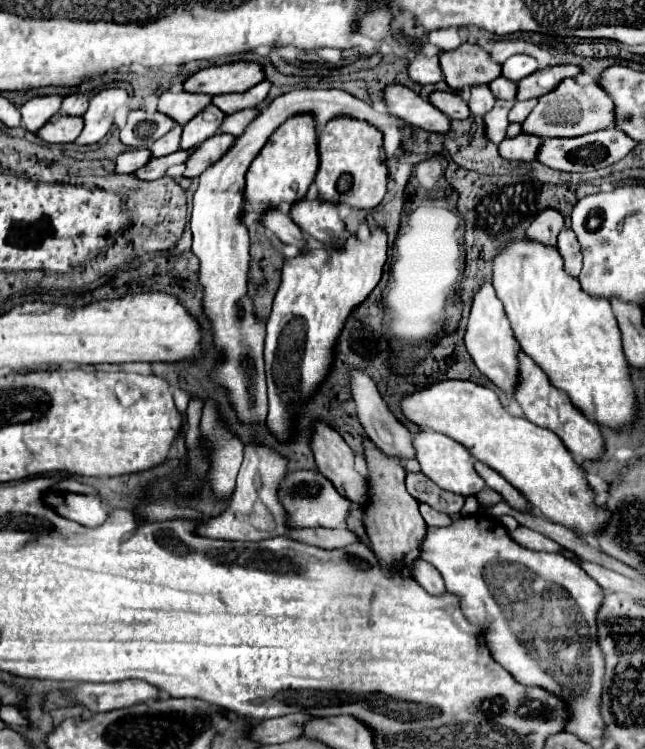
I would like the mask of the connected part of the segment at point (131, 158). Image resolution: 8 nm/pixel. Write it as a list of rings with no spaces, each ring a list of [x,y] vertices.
[[[135,149],[135,151],[119,153],[115,157],[115,173],[135,173],[147,161],[149,161],[149,151],[147,149]]]

